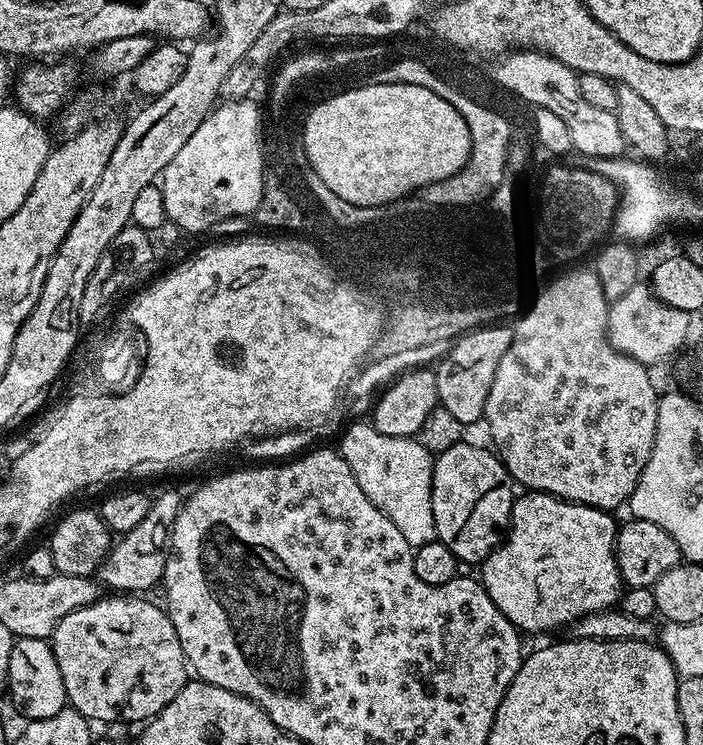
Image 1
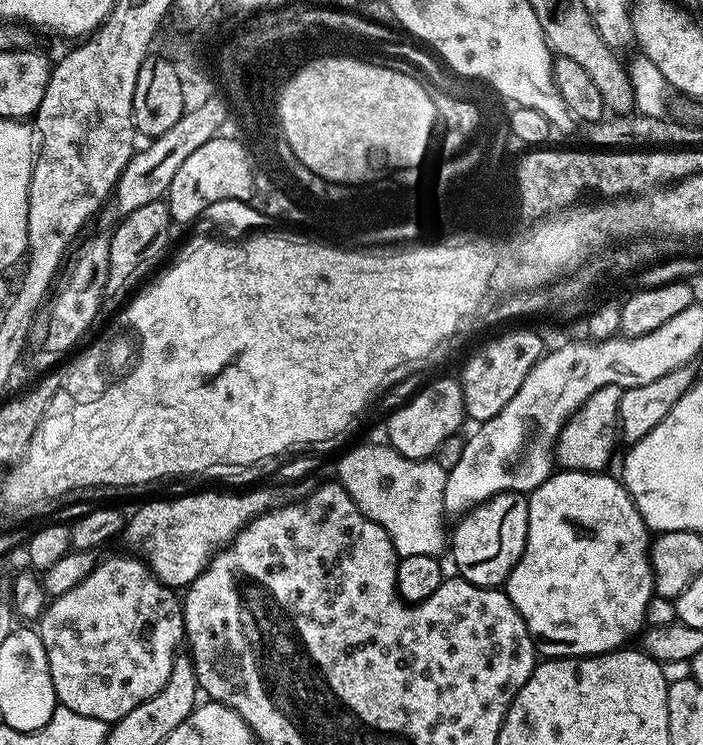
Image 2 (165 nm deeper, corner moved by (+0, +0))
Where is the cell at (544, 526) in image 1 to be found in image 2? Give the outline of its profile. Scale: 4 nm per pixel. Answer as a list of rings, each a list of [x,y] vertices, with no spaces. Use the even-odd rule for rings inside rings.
[[[556,470],[528,496],[526,546],[510,570],[506,591],[522,614],[541,657],[615,652],[635,641],[646,627],[648,607],[656,591],[648,557],[650,529],[623,483],[608,475]]]

